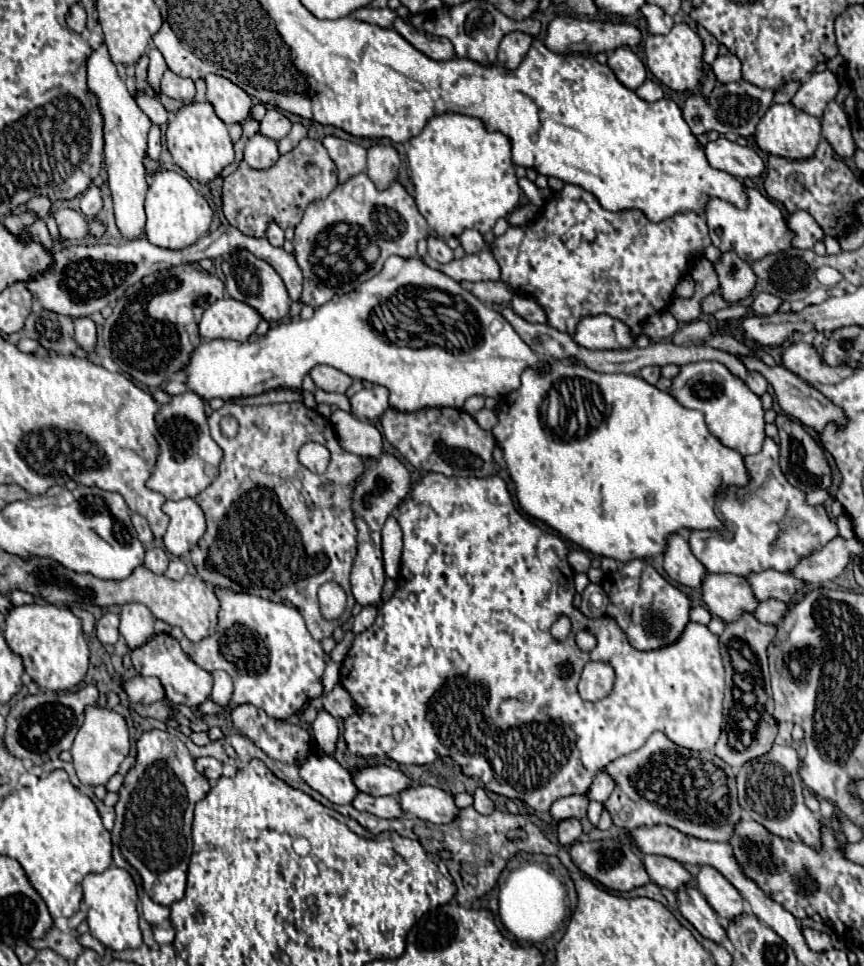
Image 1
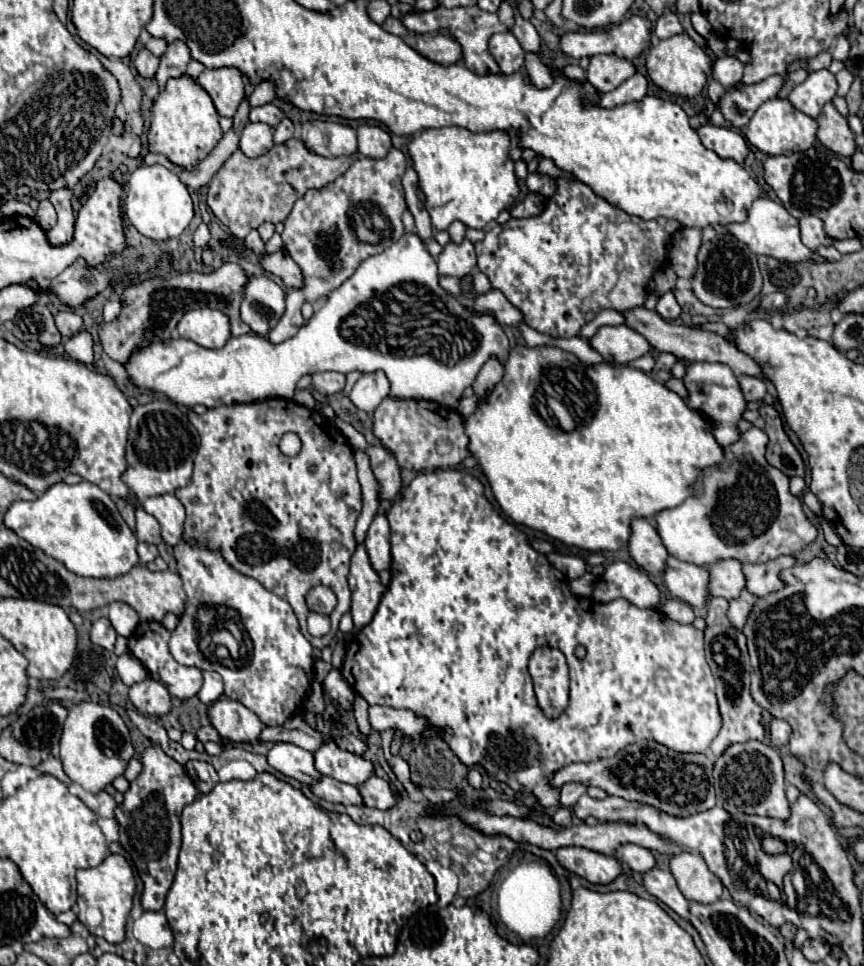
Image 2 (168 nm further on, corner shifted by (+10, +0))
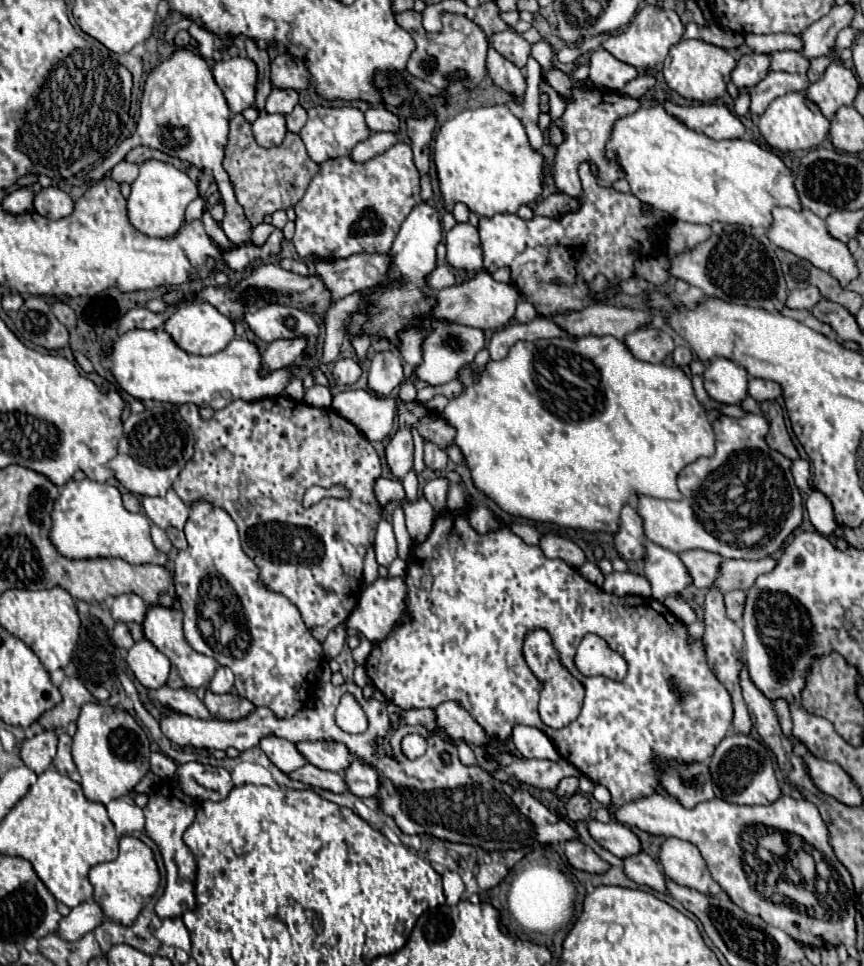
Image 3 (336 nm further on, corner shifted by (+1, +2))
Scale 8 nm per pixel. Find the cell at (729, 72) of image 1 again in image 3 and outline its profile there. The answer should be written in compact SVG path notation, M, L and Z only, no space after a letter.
M746 53L738 59L734 71L732 71L732 83L736 87L748 87L756 85L760 79L766 77L768 73L768 55L756 55L756 53Z

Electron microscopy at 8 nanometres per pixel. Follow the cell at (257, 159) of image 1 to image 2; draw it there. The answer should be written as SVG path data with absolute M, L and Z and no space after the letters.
M247 123L241 135L241 151L247 157L265 155L273 147L273 129L267 123Z

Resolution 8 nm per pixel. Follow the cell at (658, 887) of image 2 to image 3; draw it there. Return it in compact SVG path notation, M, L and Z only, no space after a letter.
M638 853L634 857L624 859L624 873L636 881L638 885L648 885L654 891L660 891L664 895L670 895L666 891L666 875L660 869L660 865L646 853Z

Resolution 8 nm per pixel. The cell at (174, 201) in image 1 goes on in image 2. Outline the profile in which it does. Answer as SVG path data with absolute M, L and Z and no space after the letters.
M141 165L129 175L129 189L125 197L125 213L129 223L145 237L165 241L179 237L193 219L191 195L181 179L163 165Z

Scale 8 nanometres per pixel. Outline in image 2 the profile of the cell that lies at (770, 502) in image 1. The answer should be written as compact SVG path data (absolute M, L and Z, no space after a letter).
M759 427L741 433L739 441L723 447L727 463L701 469L701 489L699 483L693 485L693 495L679 507L655 515L655 529L669 555L695 565L717 559L765 563L779 555L793 555L815 541L817 529L805 517L801 499L789 493L789 477L767 463L765 445L767 435Z

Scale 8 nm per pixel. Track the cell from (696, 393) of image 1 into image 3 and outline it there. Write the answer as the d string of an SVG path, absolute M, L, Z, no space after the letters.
M718 357L712 361L702 379L706 393L718 403L740 405L748 397L748 373L730 359Z

